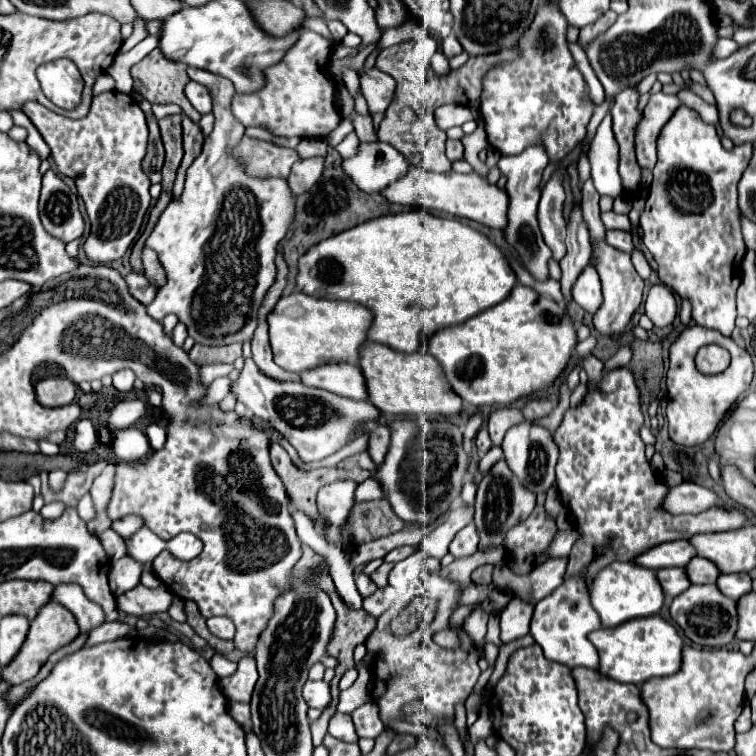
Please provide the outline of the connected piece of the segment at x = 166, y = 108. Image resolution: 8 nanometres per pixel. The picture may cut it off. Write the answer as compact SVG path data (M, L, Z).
M153 104L152 112L157 120L160 120L166 116L181 114L181 109L176 104Z

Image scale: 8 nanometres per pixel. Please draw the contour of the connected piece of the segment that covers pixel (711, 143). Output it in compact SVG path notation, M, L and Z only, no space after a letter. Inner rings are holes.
M680 106L674 116L668 120L668 124L664 126L664 130L660 132L658 136L658 162L656 162L656 168L654 168L654 180L650 184L650 196L648 196L648 202L646 202L646 210L642 212L640 216L640 230L642 230L642 242L646 244L646 248L650 250L650 254L654 256L656 264L658 264L658 278L662 284L666 284L668 288L672 288L680 298L686 298L690 300L692 304L692 318L698 326L704 326L704 328L712 328L712 330L720 330L724 336L730 336L730 332L734 330L734 320L736 320L736 290L742 282L742 270L740 270L740 264L742 264L742 258L744 258L744 252L746 252L746 244L744 244L744 238L742 238L742 232L740 232L740 212L738 212L738 182L748 166L752 158L752 144L742 144L734 146L734 150L724 150L722 144L720 144L720 136L714 128L714 124L706 124L702 122L702 118L698 116L698 112L690 110L688 106Z

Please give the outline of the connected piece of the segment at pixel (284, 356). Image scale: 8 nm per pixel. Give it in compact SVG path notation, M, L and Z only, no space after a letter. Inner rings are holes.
M302 292L282 296L268 314L268 334L274 360L288 372L304 372L320 364L358 364L358 350L368 340L364 328L368 328L372 312L360 308L360 304L344 300L312 298Z

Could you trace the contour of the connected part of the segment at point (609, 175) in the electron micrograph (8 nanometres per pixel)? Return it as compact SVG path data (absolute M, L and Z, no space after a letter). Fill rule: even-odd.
M610 114L598 126L586 156L592 166L592 182L596 192L600 196L618 198L622 194L622 182L618 174L618 142L612 132Z

